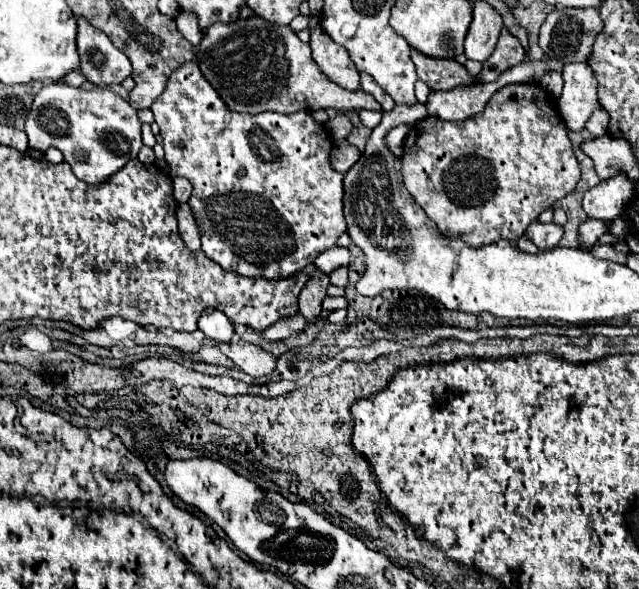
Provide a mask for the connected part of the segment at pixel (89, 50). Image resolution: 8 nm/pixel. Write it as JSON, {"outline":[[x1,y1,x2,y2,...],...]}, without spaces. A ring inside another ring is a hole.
{"outline":[[85,18,77,20,79,30,77,30,77,48,79,48,79,56,81,56,81,72,87,76,89,82,93,82,95,86,107,86,107,84,121,84,125,78,129,78,133,74,133,66,129,62,129,58,111,44,111,40,97,28,91,28,91,24]]}

